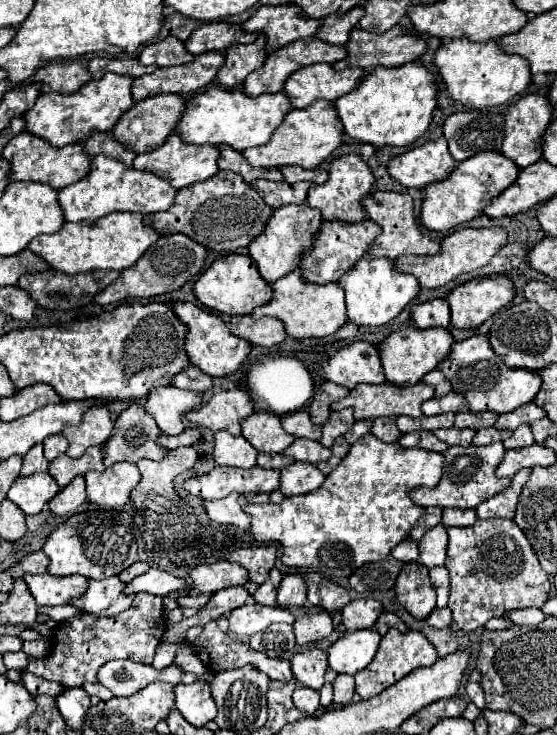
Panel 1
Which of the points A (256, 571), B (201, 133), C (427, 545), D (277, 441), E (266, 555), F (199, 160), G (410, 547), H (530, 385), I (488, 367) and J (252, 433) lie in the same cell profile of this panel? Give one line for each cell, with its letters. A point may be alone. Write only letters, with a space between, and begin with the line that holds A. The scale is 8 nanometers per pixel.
A E
B
C
D J
F
G
H I

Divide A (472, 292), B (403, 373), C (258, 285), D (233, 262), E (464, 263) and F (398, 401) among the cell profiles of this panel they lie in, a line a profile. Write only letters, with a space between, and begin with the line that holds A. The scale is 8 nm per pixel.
A
B
C D
E
F

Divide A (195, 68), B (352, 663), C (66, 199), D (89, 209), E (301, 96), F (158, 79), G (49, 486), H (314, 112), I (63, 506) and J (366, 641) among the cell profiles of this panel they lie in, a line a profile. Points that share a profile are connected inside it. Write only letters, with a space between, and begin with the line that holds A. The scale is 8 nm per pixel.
A F
B J
C D
E
G
H
I

